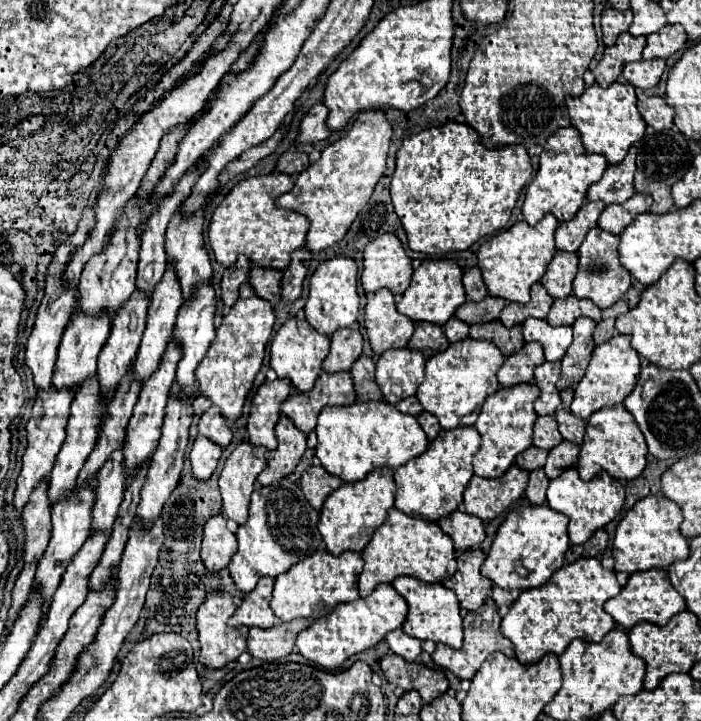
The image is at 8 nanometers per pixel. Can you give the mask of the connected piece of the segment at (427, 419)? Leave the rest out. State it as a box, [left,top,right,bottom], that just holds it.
[417,412,441,440]

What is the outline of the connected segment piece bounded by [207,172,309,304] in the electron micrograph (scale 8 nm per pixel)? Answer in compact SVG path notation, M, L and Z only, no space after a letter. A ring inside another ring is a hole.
M271 172L267 176L253 176L237 182L225 200L213 210L211 224L207 230L209 246L215 254L215 260L229 268L235 264L239 254L245 254L249 262L255 266L249 272L249 286L263 300L277 304L281 292L281 272L289 266L291 252L305 244L305 234L309 230L309 222L303 214L277 210L275 200L293 188L293 180L279 172Z

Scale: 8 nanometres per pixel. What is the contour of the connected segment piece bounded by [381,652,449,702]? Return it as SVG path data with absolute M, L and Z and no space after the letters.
M393 652L381 658L381 670L391 684L403 690L417 690L425 702L431 702L449 688L449 680L441 670L427 668L421 662L407 662Z

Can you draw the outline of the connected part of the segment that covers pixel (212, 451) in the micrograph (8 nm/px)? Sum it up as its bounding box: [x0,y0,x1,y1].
[189,436,221,482]

